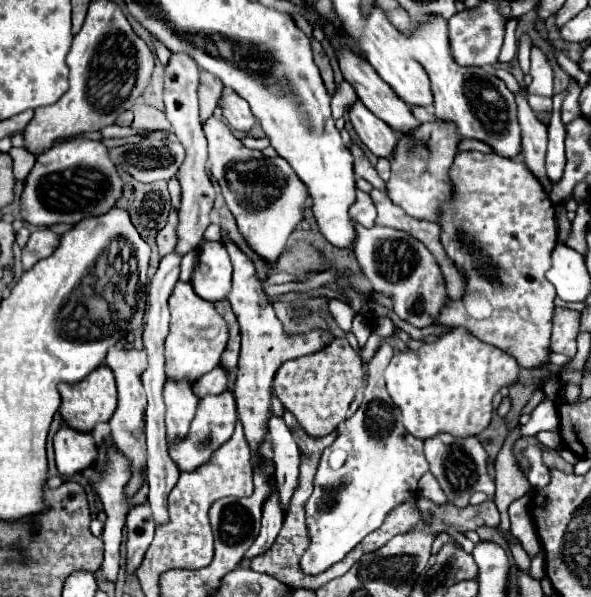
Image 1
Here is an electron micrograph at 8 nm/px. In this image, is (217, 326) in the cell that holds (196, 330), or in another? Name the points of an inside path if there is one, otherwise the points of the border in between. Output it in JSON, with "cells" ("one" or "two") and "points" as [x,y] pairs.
{"cells":"one","points":[[216,330]]}

